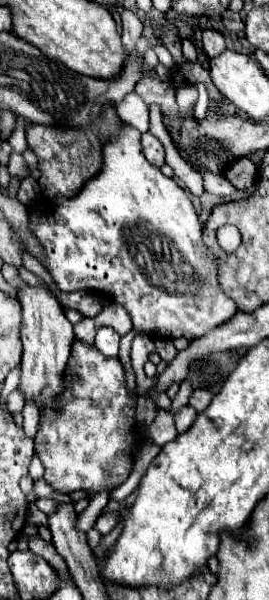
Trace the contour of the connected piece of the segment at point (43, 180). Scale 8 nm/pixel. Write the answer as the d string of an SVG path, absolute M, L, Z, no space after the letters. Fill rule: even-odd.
M109 107L99 121L95 121L87 129L63 129L63 127L45 127L45 125L31 125L27 127L27 143L29 149L39 159L39 187L45 201L55 201L55 197L75 197L83 185L95 177L103 167L103 145L119 135L123 129L123 121Z

